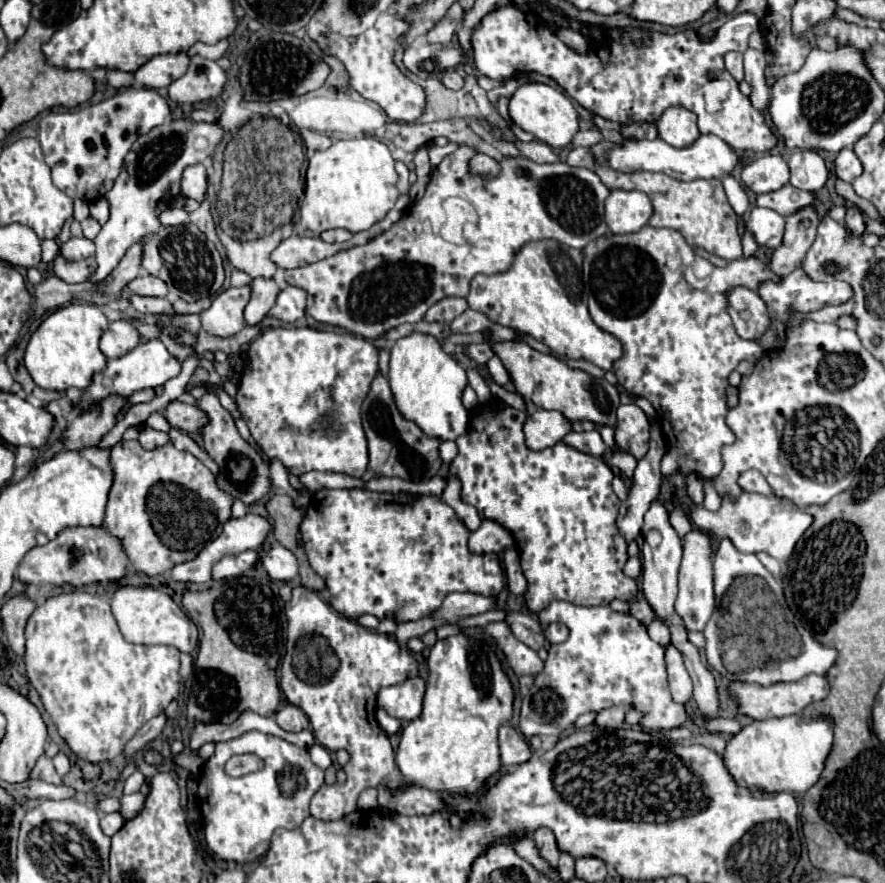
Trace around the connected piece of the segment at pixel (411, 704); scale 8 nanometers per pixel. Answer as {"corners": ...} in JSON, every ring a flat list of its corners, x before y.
{"corners":[[415,677,399,685,379,689,377,707,381,707,399,721,413,721,421,713,423,695,425,695,425,681,421,677]]}

